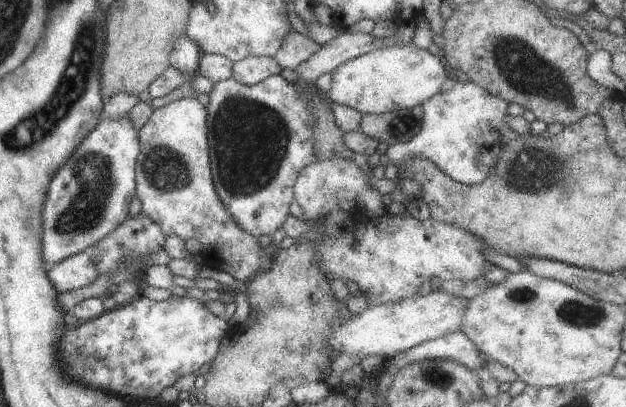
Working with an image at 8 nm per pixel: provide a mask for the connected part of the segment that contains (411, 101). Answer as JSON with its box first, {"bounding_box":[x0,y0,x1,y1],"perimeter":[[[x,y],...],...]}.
{"bounding_box":[326,45,446,115],"perimeter":[[[416,45],[382,47],[347,60],[334,72],[326,99],[363,115],[377,115],[396,109],[411,109],[431,99],[446,82],[446,66],[437,55]]]}

